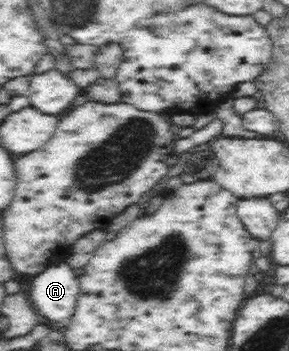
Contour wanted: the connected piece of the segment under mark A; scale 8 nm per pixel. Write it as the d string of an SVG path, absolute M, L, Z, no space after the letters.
M67 263L50 265L43 273L37 274L31 281L29 299L39 315L45 317L46 325L60 328L72 315L76 308L76 299L80 292L77 271L71 270Z

